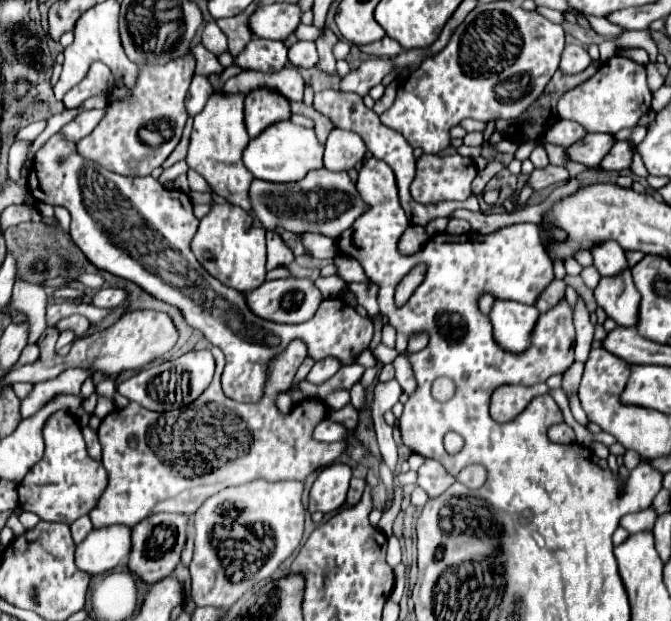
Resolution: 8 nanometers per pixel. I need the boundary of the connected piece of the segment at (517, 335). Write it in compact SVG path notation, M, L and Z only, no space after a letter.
M494 301L490 321L494 327L494 341L502 351L522 353L530 347L530 335L540 311L516 301Z

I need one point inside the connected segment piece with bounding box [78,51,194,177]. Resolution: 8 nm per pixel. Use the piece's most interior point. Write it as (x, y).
(138, 132)

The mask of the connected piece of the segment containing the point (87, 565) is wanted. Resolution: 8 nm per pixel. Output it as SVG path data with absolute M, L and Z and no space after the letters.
M110 525L92 529L86 539L76 545L76 565L88 575L112 571L126 561L130 553L130 527Z

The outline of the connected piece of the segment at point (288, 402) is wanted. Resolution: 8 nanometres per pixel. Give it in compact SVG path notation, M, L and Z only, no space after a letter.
M289 388L288 390L279 393L276 397L276 404L278 409L283 413L288 413L291 408L293 407L292 402L292 388Z

